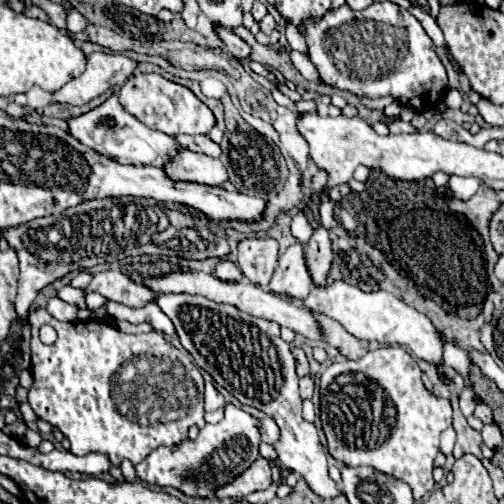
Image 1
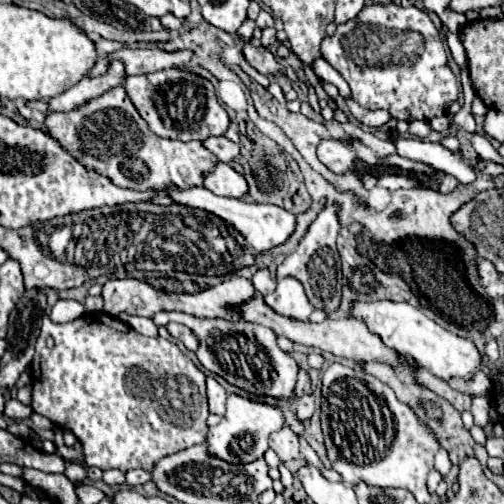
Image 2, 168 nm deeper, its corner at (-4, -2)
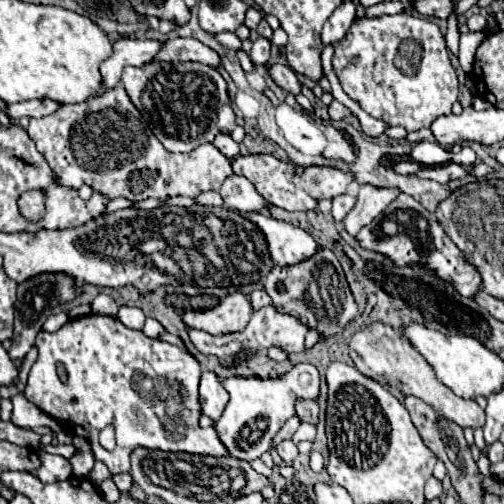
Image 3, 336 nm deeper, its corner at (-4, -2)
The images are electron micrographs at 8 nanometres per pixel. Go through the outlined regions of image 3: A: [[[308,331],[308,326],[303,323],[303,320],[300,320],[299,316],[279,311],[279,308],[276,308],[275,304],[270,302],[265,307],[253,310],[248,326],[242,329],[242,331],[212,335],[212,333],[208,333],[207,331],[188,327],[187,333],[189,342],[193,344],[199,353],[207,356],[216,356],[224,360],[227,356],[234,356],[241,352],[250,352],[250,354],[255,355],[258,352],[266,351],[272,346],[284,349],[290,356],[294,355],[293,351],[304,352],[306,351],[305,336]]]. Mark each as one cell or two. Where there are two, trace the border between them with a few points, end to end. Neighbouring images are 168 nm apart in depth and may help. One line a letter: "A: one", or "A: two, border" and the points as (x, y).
A: one

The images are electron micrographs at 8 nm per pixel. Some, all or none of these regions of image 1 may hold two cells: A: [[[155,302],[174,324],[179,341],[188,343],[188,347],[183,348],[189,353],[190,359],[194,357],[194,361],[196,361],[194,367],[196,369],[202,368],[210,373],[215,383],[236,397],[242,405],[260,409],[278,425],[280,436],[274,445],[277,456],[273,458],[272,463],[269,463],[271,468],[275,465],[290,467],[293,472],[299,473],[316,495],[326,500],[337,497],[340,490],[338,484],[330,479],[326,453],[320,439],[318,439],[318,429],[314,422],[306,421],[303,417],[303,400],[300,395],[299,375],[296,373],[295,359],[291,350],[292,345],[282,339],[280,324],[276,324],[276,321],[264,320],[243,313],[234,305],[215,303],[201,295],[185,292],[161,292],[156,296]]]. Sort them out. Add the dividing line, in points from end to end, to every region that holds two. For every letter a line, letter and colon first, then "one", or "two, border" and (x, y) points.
A: one

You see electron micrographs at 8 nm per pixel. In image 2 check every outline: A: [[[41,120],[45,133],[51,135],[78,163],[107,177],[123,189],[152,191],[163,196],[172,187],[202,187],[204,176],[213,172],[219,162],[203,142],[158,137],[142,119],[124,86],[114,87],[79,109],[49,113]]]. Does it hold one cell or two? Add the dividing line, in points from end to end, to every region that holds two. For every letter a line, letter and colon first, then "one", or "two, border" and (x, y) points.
A: one

